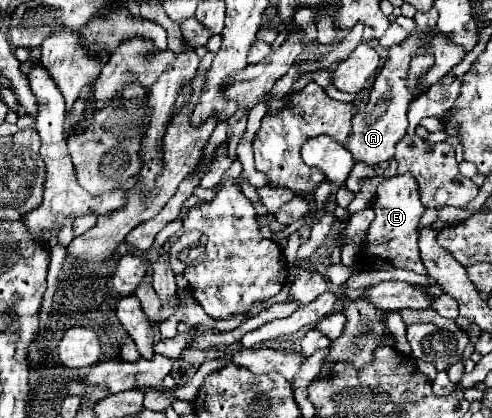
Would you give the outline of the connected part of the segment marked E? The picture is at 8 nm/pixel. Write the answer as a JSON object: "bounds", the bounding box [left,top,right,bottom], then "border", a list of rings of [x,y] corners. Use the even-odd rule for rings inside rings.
{"bounds":[357,174,425,272],"border":[[[401,174],[401,176],[383,180],[377,188],[377,200],[373,204],[373,210],[375,210],[375,220],[369,226],[367,240],[361,248],[363,252],[359,254],[357,264],[363,270],[373,270],[379,262],[385,260],[397,268],[425,272],[425,266],[421,264],[421,258],[419,258],[419,246],[417,246],[417,226],[425,208],[419,200],[415,178],[411,174]]]}

